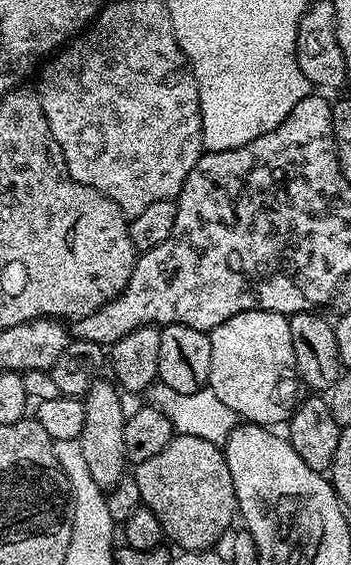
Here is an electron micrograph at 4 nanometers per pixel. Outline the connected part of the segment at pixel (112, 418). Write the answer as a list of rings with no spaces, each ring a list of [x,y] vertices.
[[[99,380],[87,388],[82,403],[84,428],[77,440],[84,448],[84,461],[88,464],[88,472],[103,492],[117,486],[118,481],[128,470],[128,463],[124,456],[124,424],[128,417],[128,410],[122,407],[121,397],[123,398],[123,395],[113,381]]]

